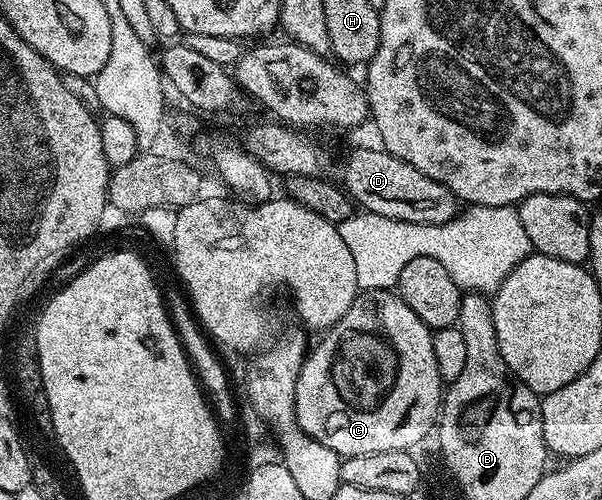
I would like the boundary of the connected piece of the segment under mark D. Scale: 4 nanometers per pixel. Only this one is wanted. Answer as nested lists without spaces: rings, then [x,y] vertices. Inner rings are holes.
[[[377,146],[357,148],[347,153],[341,164],[339,183],[364,211],[374,212],[383,218],[412,224],[442,224],[459,212],[457,196],[447,190],[447,186],[435,182],[435,178],[427,178],[427,174],[419,174],[415,166]]]

